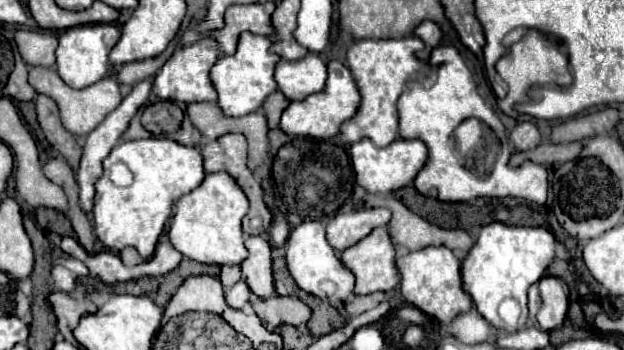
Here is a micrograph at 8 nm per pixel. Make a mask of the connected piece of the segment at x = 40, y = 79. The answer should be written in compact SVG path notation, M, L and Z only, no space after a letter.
M29 67L29 83L33 85L33 89L37 93L49 95L61 111L61 121L63 127L73 133L73 135L87 135L91 133L113 109L117 109L117 105L121 103L121 87L113 77L105 77L99 83L85 87L85 89L73 89L69 87L55 69L45 69L45 67Z

